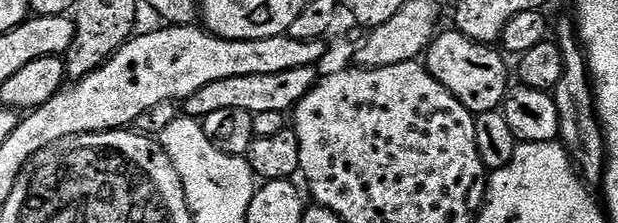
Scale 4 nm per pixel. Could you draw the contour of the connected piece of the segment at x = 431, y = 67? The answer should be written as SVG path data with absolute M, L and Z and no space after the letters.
M457 29L449 30L435 35L424 56L426 70L441 87L452 93L452 97L456 97L456 101L460 101L460 105L464 105L464 109L468 109L476 117L499 110L505 104L508 88L512 83L512 71L511 68L510 71L506 68L506 63L502 60L503 52L489 43L472 41Z

